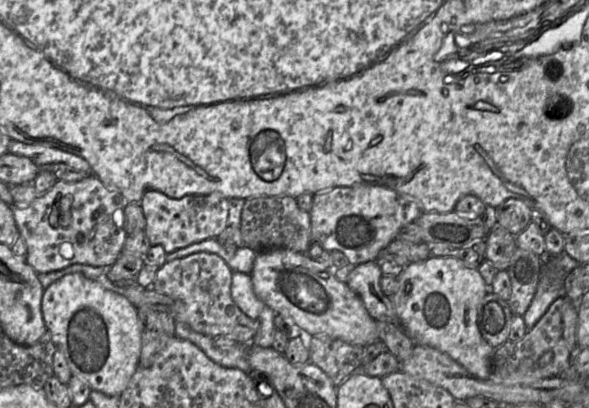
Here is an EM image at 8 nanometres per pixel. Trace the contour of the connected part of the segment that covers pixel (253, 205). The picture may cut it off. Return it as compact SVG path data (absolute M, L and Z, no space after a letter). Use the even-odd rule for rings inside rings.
M260 196L245 199L240 231L245 247L255 252L287 249L305 254L311 245L311 220L307 211L299 208L291 196Z

